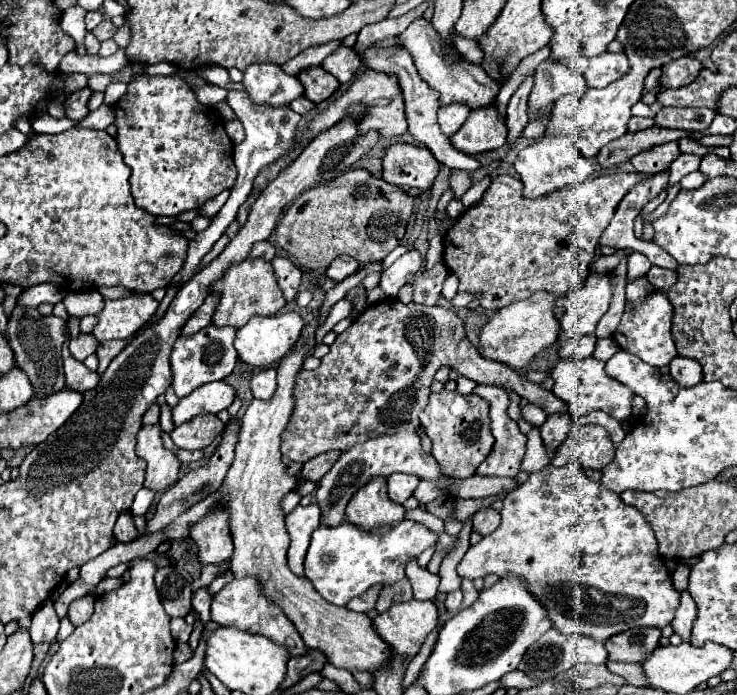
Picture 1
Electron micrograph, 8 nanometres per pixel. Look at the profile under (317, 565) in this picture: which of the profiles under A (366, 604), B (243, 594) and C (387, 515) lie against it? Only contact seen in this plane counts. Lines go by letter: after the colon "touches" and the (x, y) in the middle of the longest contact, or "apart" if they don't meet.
A: touches (363, 593)
B: apart
C: touches (371, 528)

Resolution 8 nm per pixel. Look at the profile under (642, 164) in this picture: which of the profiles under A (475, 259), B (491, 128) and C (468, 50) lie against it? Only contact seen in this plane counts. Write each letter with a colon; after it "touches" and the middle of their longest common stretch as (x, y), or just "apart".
A: touches (644, 172)
B: apart
C: apart

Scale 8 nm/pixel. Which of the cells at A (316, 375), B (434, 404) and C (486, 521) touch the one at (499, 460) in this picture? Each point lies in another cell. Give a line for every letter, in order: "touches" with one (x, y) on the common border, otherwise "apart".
A: touches (491, 384)
B: touches (489, 427)
C: apart

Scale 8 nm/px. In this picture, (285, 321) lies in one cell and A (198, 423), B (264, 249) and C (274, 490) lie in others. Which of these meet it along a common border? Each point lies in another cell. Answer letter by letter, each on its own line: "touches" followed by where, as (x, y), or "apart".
A: apart
B: apart
C: touches (287, 354)

